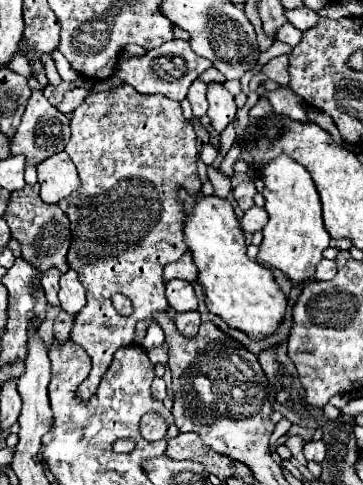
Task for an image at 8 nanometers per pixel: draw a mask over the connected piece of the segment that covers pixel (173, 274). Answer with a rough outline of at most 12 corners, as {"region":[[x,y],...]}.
{"region":[[189,252],[163,268],[163,282],[183,278],[193,282],[197,278]]}

